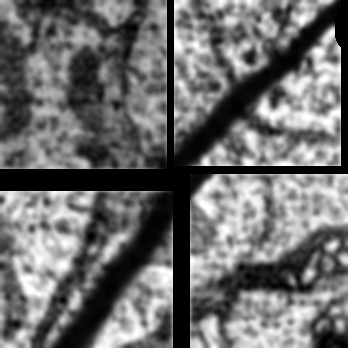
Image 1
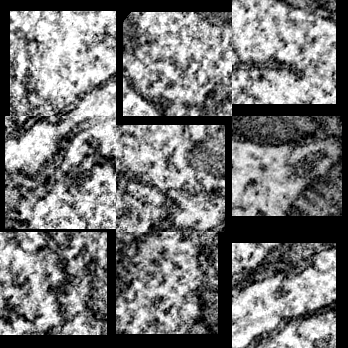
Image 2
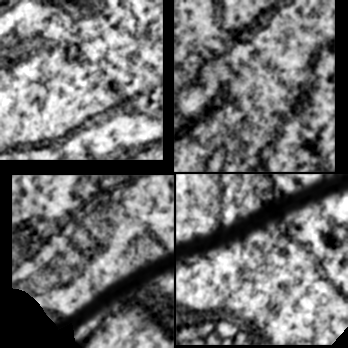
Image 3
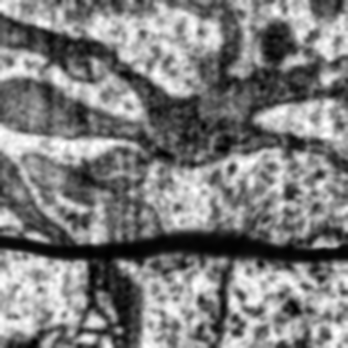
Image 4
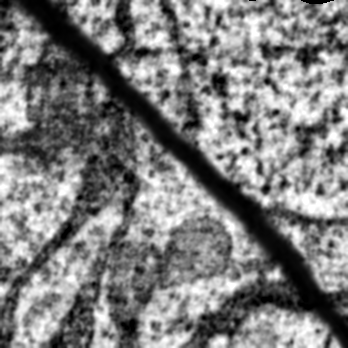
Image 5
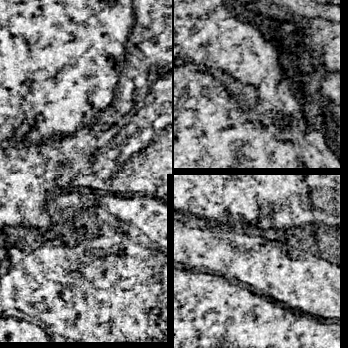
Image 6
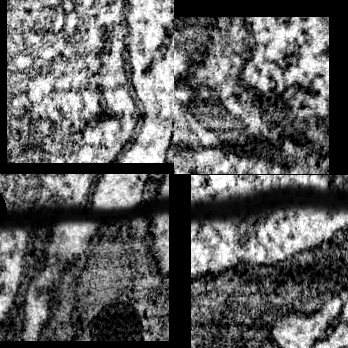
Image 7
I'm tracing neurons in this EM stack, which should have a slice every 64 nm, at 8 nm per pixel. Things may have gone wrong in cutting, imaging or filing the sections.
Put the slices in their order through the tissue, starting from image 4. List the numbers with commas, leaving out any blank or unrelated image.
4, 5, 1, 3, 6, 2, 7

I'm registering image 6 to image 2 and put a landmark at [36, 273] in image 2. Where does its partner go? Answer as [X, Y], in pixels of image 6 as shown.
[86, 78]

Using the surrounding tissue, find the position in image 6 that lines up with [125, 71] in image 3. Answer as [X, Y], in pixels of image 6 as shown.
[131, 274]

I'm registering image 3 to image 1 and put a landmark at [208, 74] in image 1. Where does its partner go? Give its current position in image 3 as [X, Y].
[256, 117]

